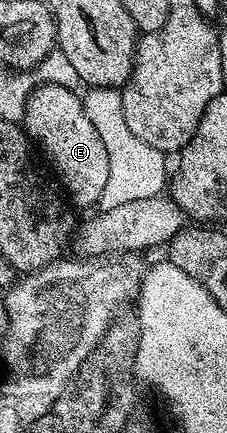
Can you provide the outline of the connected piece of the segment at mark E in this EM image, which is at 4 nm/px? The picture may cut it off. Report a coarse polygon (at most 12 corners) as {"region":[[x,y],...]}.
{"region":[[40,84],[23,127],[76,208],[96,206],[109,155],[82,96]]}

